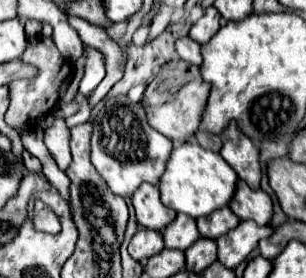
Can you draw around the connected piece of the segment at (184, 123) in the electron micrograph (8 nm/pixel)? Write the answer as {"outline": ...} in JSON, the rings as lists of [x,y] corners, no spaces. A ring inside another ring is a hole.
{"outline":[[[184,61],[170,63],[160,71],[160,75],[146,87],[142,97],[142,107],[146,109],[148,121],[152,127],[160,133],[164,133],[174,143],[190,141],[192,135],[200,127],[200,117],[206,107],[210,85],[200,77],[200,71],[196,65],[188,65]]]}

